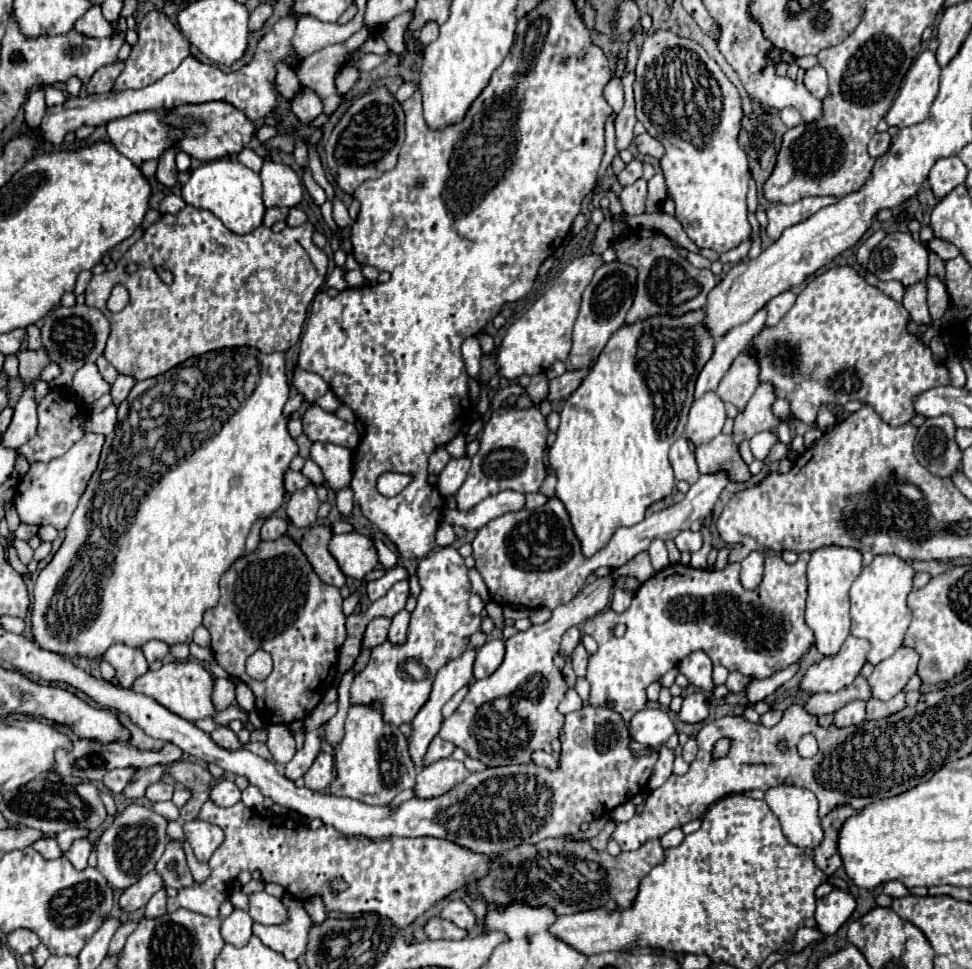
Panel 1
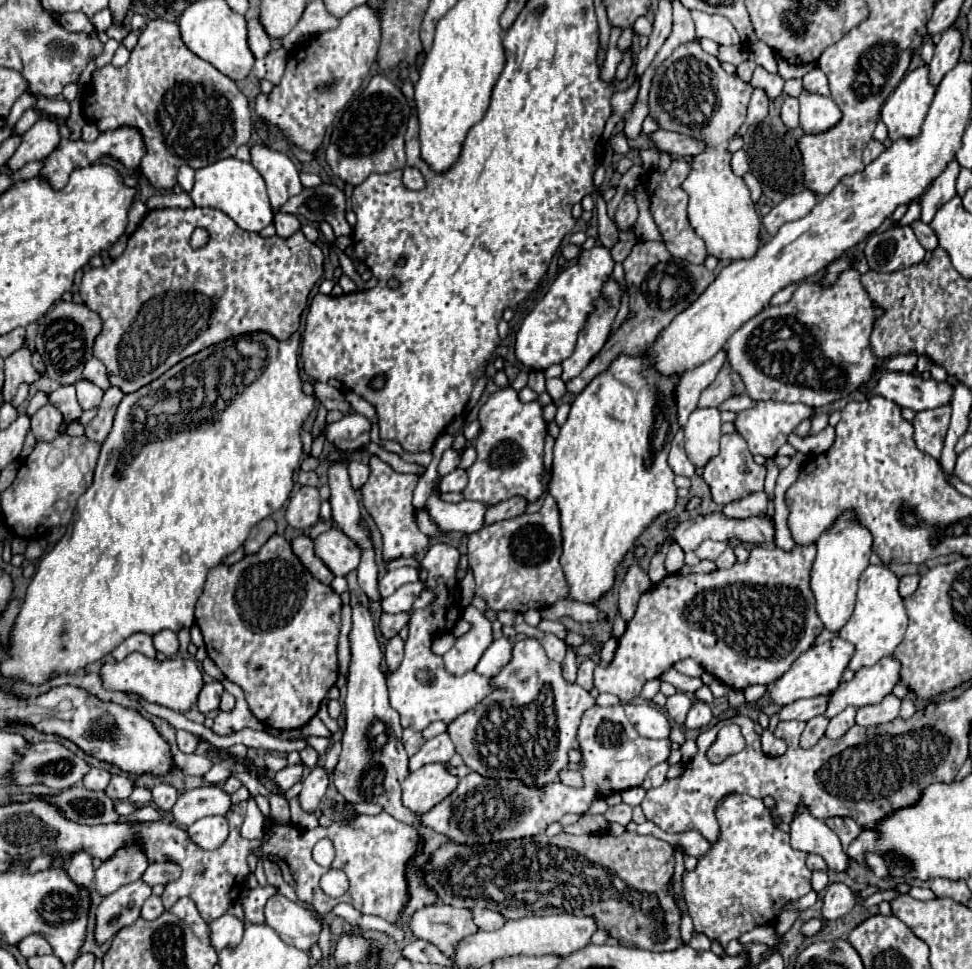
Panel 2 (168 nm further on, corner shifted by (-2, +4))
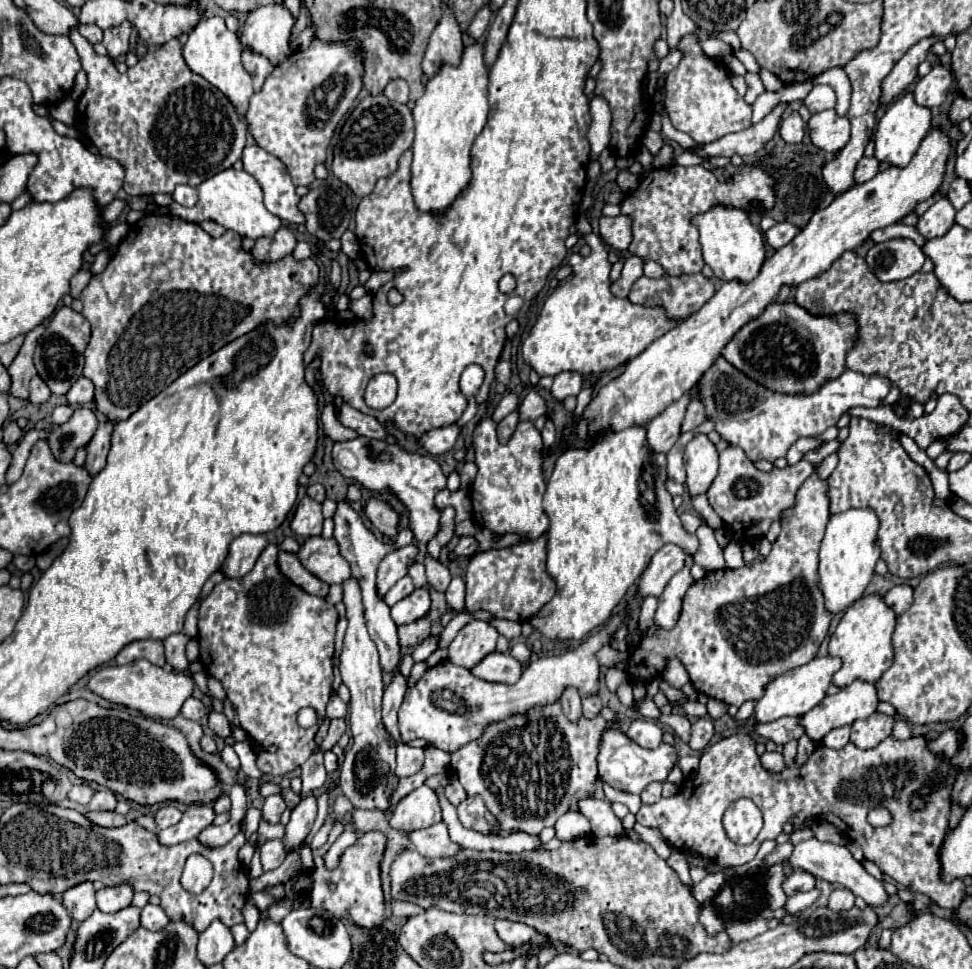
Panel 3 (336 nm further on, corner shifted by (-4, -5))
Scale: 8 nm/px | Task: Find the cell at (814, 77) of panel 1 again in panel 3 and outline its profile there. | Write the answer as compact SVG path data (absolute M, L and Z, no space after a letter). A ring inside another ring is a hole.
M815 84L813 90L807 94L807 98L803 100L803 104L809 108L811 114L827 108L835 108L835 90L831 86Z

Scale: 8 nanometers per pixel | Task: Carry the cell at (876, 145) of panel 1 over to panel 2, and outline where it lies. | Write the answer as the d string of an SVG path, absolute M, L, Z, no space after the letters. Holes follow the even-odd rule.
M869 141L867 147L863 149L863 163L869 165L871 161L875 161L875 159L883 153L883 149L885 149L883 143L879 143L879 141Z

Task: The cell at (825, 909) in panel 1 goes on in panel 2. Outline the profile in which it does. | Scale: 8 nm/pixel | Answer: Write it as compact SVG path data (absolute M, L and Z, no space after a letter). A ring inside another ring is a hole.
M845 883L827 885L825 897L823 897L823 917L827 921L835 921L847 915L855 905L857 905L857 899Z

